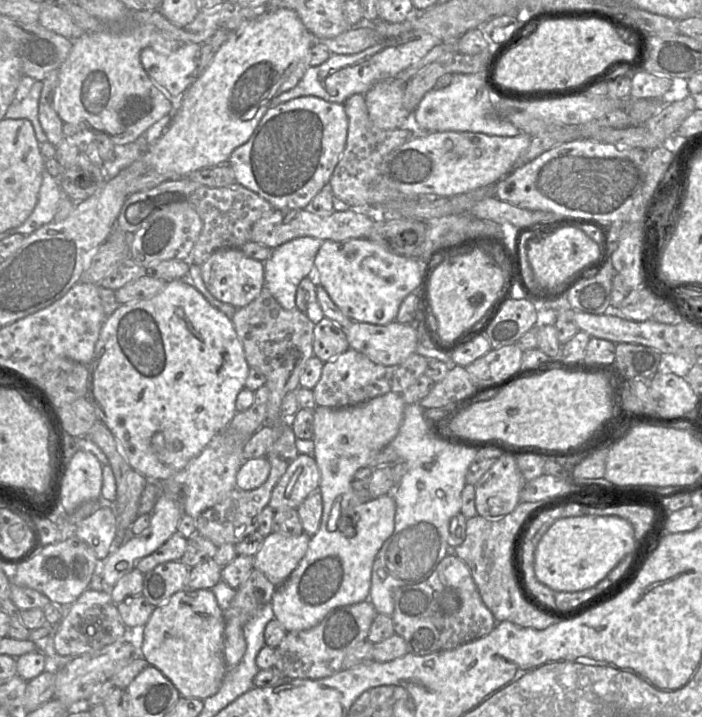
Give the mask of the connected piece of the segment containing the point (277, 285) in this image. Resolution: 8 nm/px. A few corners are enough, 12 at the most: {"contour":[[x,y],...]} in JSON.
{"contour":[[305,236],[273,249],[264,287],[286,310],[314,275],[322,240]]}

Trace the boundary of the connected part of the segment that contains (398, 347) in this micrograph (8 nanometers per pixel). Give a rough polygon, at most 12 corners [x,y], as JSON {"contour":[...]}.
{"contour":[[352,321],[350,348],[376,364],[401,364],[417,350],[412,324]]}

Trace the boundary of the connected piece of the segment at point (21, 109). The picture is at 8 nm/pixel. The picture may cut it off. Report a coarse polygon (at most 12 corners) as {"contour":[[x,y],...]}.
{"contour":[[43,81],[13,101],[5,119],[28,120],[40,144],[48,142],[38,117]]}

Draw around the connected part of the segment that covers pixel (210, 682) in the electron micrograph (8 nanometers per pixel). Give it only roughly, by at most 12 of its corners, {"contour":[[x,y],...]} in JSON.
{"contour":[[211,589],[154,608],[142,656],[181,697],[204,700],[227,672]]}

